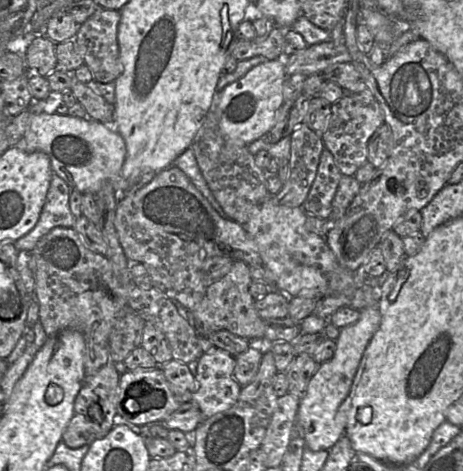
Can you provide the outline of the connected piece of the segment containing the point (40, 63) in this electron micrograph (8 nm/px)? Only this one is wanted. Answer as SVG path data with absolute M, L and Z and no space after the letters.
M47 36L36 37L24 54L26 71L44 77L53 72L57 67L56 44Z

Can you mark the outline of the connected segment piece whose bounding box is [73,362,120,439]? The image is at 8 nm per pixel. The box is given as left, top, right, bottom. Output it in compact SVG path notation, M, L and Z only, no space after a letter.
M113 362L103 366L95 375L86 377L74 402L74 415L81 416L86 422L91 419L88 409L93 403L98 403L103 411L101 430L96 433L96 439L103 439L114 426L117 413L118 386L120 374Z

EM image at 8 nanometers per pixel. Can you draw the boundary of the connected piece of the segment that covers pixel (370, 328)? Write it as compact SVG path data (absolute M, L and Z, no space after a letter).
M376 307L364 308L359 319L340 329L333 357L320 364L300 398L297 420L302 427L305 446L312 451L329 450L345 434L346 415L340 406L348 396L362 355L377 331L380 313Z

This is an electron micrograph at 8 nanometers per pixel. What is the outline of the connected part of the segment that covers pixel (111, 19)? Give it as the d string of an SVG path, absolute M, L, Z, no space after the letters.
M99 7L78 29L74 41L94 81L109 83L121 73L117 42L120 11Z

